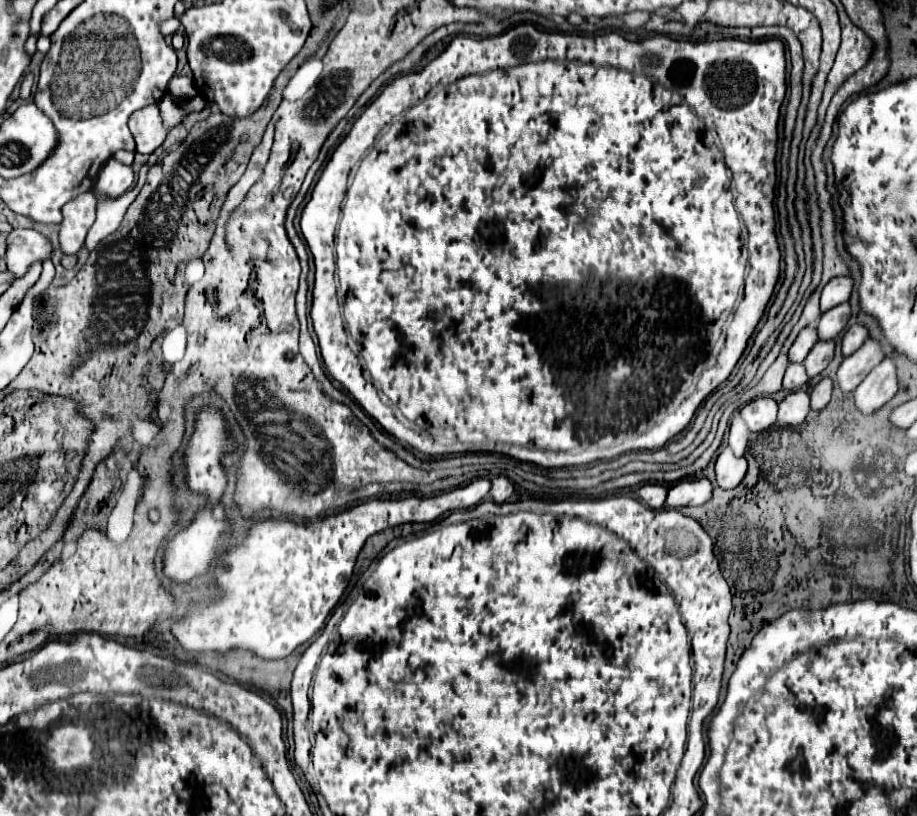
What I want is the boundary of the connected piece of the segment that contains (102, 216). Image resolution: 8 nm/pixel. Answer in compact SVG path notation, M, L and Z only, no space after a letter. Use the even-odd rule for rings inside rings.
M145 163L140 169L139 179L133 190L125 192L121 198L103 200L101 194L99 194L97 190L93 190L95 196L97 196L97 220L95 220L95 224L91 226L91 230L89 230L89 234L87 234L87 240L85 240L85 250L87 250L87 252L95 250L97 244L99 244L105 236L113 234L113 232L119 228L119 224L121 224L121 220L123 220L123 214L125 214L127 206L135 200L135 196L139 194L139 190L141 190L146 183L149 169L149 164Z

